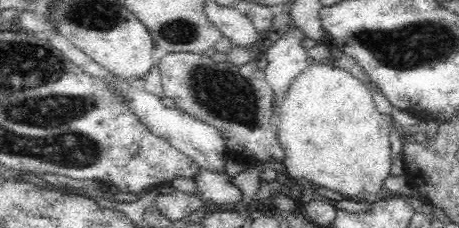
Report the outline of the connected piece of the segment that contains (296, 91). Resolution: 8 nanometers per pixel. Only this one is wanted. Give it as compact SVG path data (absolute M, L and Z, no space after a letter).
M311 60L293 79L287 87L285 95L281 97L276 107L276 128L278 129L278 141L280 146L284 149L286 154L285 164L287 166L286 173L288 178L292 181L294 179L305 179L317 185L325 186L329 189L337 191L349 197L361 197L364 193L377 193L381 189L385 189L383 181L390 176L391 167L393 165L393 154L390 149L390 130L387 125L387 119L384 115L379 113L376 109L371 91L367 88L367 84L363 79L357 79L345 69L337 67L329 61L315 61Z

